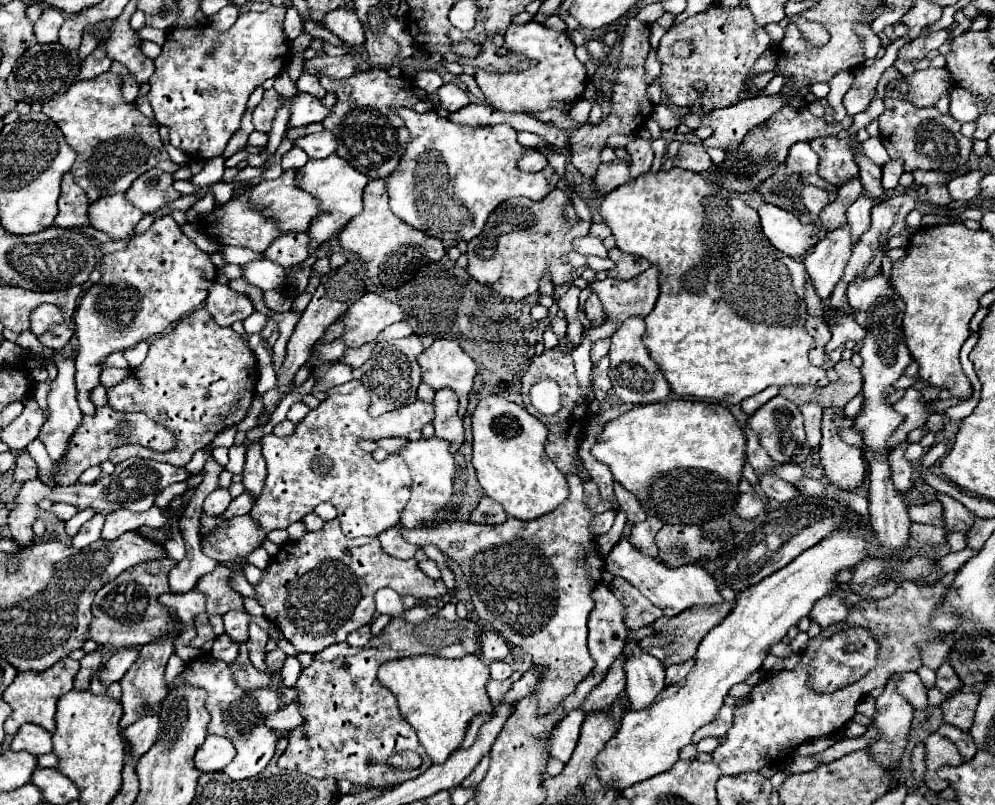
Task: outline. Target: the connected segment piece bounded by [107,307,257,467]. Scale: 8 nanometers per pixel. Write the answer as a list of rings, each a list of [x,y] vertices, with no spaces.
[[[205,307],[195,309],[193,313],[177,321],[177,325],[169,333],[153,339],[145,361],[137,369],[131,369],[131,373],[121,383],[107,389],[107,399],[113,409],[125,413],[141,411],[149,415],[151,419],[165,425],[169,431],[177,435],[179,439],[177,447],[169,453],[153,453],[139,444],[125,443],[111,453],[109,461],[121,463],[130,457],[138,457],[171,463],[175,467],[185,467],[197,449],[207,447],[217,433],[221,433],[231,425],[237,425],[247,415],[251,399],[255,395],[255,381],[257,381],[257,365],[251,349],[241,341],[241,335],[235,333],[231,327],[219,327]]]

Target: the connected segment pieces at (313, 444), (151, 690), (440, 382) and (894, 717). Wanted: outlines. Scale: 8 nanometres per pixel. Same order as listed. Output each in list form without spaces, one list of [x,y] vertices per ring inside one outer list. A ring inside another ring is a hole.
[[[353,379],[349,383],[327,389],[327,399],[321,401],[319,407],[311,409],[303,421],[297,423],[295,433],[289,437],[267,435],[261,439],[265,463],[267,463],[267,479],[265,487],[251,509],[251,517],[259,521],[265,533],[273,529],[287,529],[291,523],[301,521],[307,513],[311,513],[321,501],[329,501],[337,507],[337,517],[341,521],[341,529],[347,537],[363,537],[363,535],[379,535],[381,531],[399,523],[399,515],[405,509],[405,503],[411,495],[412,479],[402,457],[389,455],[385,461],[377,462],[367,451],[359,447],[359,441],[379,441],[383,437],[407,437],[413,431],[421,431],[427,423],[433,421],[435,405],[431,401],[417,399],[407,407],[399,407],[381,417],[369,415],[369,393],[361,381]]]
[[[173,635],[165,637],[165,639],[157,639],[145,647],[141,647],[139,657],[135,659],[135,663],[129,667],[129,671],[125,673],[125,677],[119,681],[123,687],[123,695],[121,695],[121,705],[123,705],[123,717],[119,723],[121,735],[125,731],[125,727],[129,727],[131,723],[135,723],[137,719],[141,719],[143,715],[147,715],[147,711],[157,705],[161,699],[167,697],[167,685],[165,685],[165,665],[169,661],[169,657],[175,653],[173,649]]]
[[[435,339],[435,343],[417,357],[417,363],[421,365],[425,383],[433,389],[449,387],[457,393],[459,415],[465,415],[467,395],[473,387],[477,365],[461,345],[455,339]]]
[[[901,673],[889,677],[883,695],[879,695],[877,699],[877,713],[873,717],[873,723],[877,723],[883,735],[879,741],[871,743],[869,751],[873,751],[873,757],[885,767],[899,765],[899,759],[907,745],[909,725],[913,717],[913,707],[897,691],[899,681]]]

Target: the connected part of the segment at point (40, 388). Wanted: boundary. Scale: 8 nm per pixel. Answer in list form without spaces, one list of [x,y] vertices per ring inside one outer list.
[[[49,381],[37,383],[34,390],[34,398],[39,404],[41,410],[43,411],[44,416],[47,418],[48,409],[47,409],[47,399],[50,391]]]

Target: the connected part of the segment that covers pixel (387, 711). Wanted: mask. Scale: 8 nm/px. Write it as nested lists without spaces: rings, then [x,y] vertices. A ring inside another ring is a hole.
[[[447,603],[439,613],[431,615],[417,605],[407,609],[399,619],[391,619],[379,637],[373,637],[365,647],[335,643],[317,653],[309,667],[303,667],[297,681],[305,723],[289,731],[289,745],[281,755],[281,769],[297,769],[305,775],[323,779],[349,779],[355,785],[387,787],[415,779],[427,771],[433,761],[419,745],[413,727],[401,717],[395,696],[377,681],[381,663],[411,655],[439,655],[461,659],[481,651],[481,627],[471,619],[459,619],[453,603]],[[401,751],[415,751],[423,757],[417,769],[395,769],[387,761]]]

